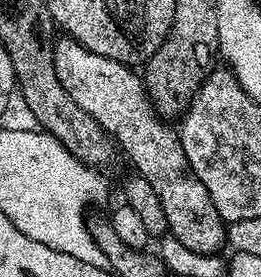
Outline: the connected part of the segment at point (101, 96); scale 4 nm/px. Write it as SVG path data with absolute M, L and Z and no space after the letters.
M62 35L57 38L54 42L54 66L56 67L56 79L60 79L60 83L64 87L64 91L68 91L68 95L72 100L76 102L80 107L84 107L84 111L88 111L88 115L92 115L96 119L96 123L102 125L102 130L105 133L110 134L111 138L116 142L117 148L122 149L126 152L126 157L135 165L137 176L148 179L148 183L152 183L152 191L156 191L156 195L160 195L160 203L164 206L164 219L168 219L168 233L174 236L184 243L188 247L189 251L206 253L206 254L217 254L219 250L226 245L226 226L227 222L223 221L220 211L216 211L216 203L212 203L212 195L208 195L208 190L205 189L204 183L200 183L200 179L196 175L196 171L190 169L188 159L184 155L184 147L180 143L177 132L172 128L169 129L167 122L163 118L158 116L158 112L154 110L154 105L150 101L150 97L146 94L146 87L141 76L138 77L133 68L129 65L122 65L116 59L108 59L104 55L96 55L92 51L88 51L84 48L79 41L73 41L68 36Z

